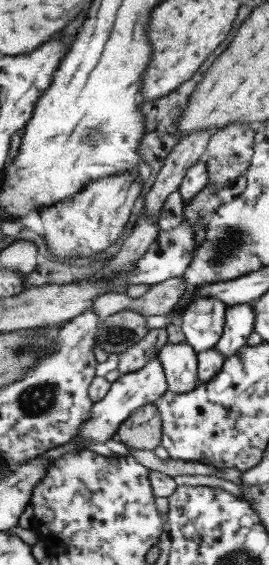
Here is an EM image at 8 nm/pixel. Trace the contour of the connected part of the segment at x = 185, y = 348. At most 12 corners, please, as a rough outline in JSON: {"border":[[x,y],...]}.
{"border":[[189,342],[167,344],[159,357],[170,391],[201,384],[199,352]]}

